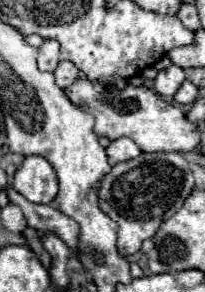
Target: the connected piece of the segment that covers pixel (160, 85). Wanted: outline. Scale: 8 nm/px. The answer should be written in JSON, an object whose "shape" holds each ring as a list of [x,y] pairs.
{"shape":[[[171,66],[171,68],[165,68],[157,74],[155,78],[155,92],[159,96],[165,96],[165,98],[173,98],[173,94],[179,90],[179,86],[183,84],[185,80],[185,72],[183,68],[179,66]]]}

